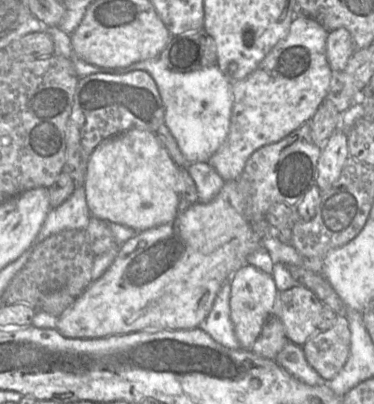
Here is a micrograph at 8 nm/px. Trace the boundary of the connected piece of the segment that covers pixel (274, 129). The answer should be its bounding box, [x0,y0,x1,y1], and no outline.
[209,17,334,180]

